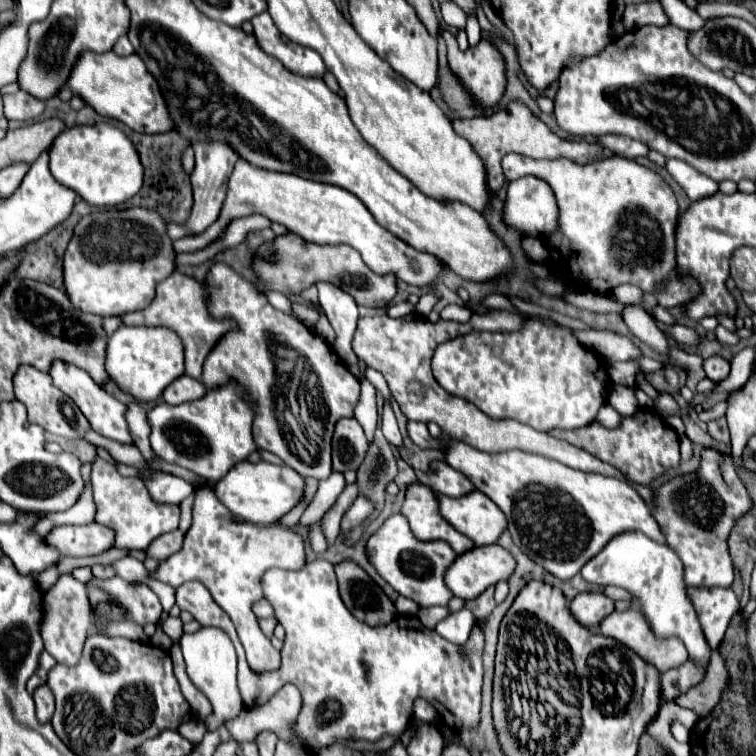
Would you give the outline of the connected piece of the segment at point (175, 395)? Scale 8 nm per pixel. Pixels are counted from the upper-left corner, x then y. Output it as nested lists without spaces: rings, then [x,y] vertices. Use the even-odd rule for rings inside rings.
[[[184,374],[178,380],[174,380],[162,394],[162,398],[174,406],[174,404],[184,404],[184,402],[194,402],[200,400],[206,394],[206,388],[200,380]]]

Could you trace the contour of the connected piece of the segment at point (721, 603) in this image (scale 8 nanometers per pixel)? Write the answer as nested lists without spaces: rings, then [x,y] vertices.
[[[688,588],[688,600],[698,614],[706,642],[718,648],[730,618],[740,610],[736,594],[730,588]]]

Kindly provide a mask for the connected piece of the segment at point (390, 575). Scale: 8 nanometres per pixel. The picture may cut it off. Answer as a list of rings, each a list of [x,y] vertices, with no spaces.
[[[390,516],[384,524],[366,540],[366,556],[376,572],[402,596],[418,602],[420,606],[446,606],[452,598],[444,584],[444,572],[456,560],[456,552],[448,548],[444,542],[422,544],[416,540],[408,528],[408,520],[404,516]]]

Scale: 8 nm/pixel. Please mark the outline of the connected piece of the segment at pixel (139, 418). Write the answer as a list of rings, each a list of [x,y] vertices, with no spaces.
[[[132,402],[126,408],[128,408],[126,410],[126,422],[128,422],[128,430],[130,430],[134,446],[140,450],[145,460],[155,459],[156,455],[150,446],[150,424],[146,418],[146,410],[138,402]]]

